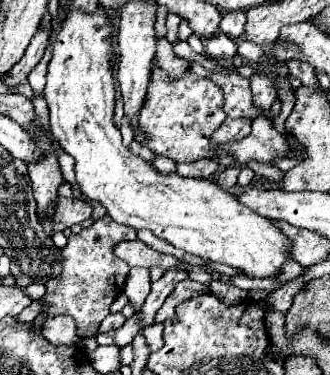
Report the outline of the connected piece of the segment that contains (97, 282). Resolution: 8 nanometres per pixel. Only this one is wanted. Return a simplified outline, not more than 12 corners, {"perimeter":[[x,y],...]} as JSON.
{"perimeter":[[108,215],[62,249],[32,321],[68,315],[96,337],[122,293],[128,263],[116,243],[136,231]]}

